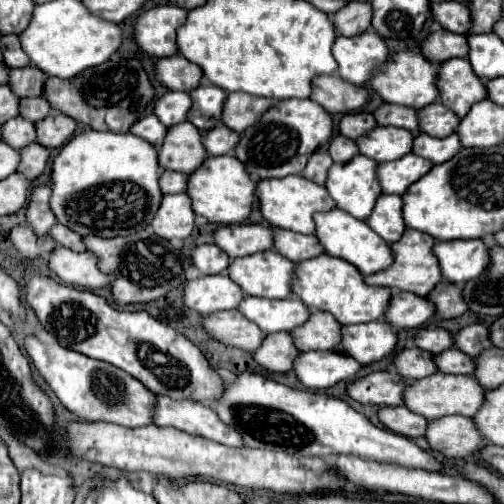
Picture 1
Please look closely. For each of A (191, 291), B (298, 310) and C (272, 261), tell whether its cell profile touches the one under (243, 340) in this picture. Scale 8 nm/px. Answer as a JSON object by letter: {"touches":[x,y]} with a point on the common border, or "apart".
{"A":{"touches":[219,311]},"B":{"touches":[250,321]},"C":"apart"}

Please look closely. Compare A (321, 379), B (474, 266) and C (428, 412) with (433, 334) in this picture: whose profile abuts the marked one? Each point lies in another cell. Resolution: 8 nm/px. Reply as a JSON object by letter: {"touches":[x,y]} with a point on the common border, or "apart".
{"A":"apart","B":"apart","C":"apart"}

